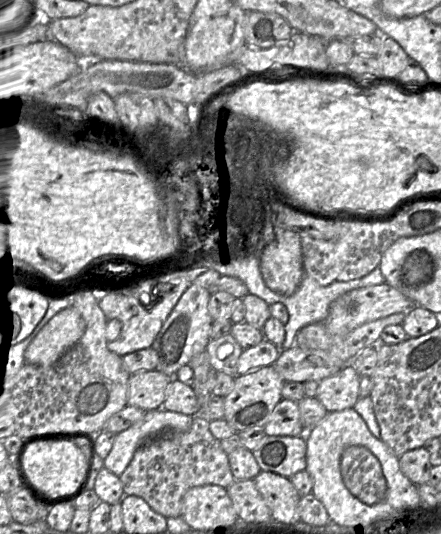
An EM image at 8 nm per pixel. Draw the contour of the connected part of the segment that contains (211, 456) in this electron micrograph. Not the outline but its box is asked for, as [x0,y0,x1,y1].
[119,415,235,518]

